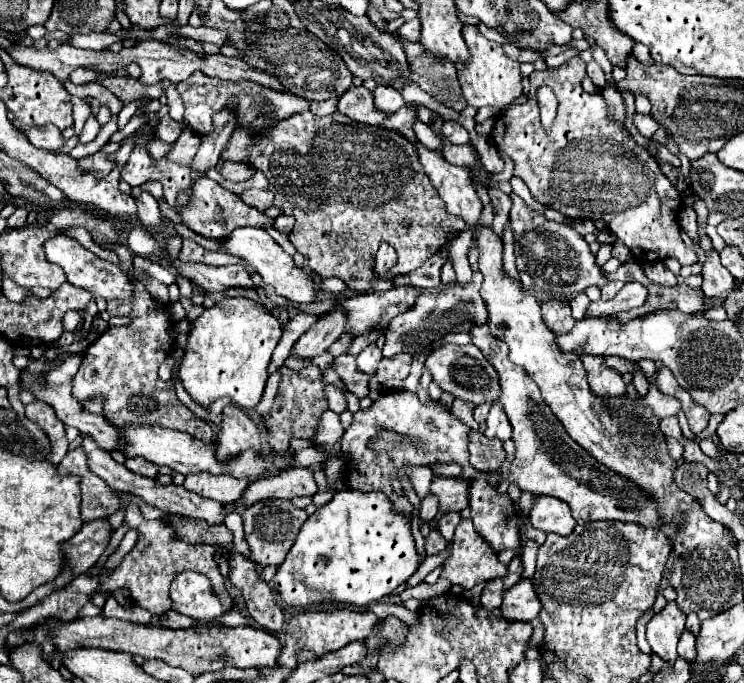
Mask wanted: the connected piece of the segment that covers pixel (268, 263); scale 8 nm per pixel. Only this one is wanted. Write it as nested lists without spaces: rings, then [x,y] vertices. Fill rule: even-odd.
[[[236,228],[236,232],[232,232],[232,236],[228,240],[222,240],[224,248],[242,258],[246,264],[250,264],[262,278],[266,284],[272,284],[276,288],[276,294],[284,296],[286,300],[298,302],[298,304],[310,304],[316,298],[316,292],[320,290],[320,280],[314,278],[312,274],[308,274],[304,268],[298,268],[292,260],[292,256],[288,256],[280,244],[276,244],[268,232],[258,230],[258,228]]]

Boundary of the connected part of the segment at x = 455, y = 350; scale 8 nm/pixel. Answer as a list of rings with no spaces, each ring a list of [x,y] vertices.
[[[446,344],[442,348],[436,348],[428,356],[426,368],[432,372],[434,382],[442,390],[454,394],[456,398],[462,398],[462,400],[468,400],[474,404],[482,404],[486,400],[498,400],[500,398],[500,384],[498,384],[496,370],[492,368],[492,364],[488,364],[488,360],[482,356],[482,352],[474,344],[466,344],[466,346]]]

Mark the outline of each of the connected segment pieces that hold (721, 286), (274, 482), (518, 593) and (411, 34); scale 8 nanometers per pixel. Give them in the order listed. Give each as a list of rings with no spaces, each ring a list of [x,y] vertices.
[[[716,250],[706,252],[704,262],[702,262],[702,278],[704,278],[702,290],[708,298],[726,292],[726,272],[728,270],[720,264],[718,252]]]
[[[288,468],[276,476],[264,476],[260,480],[254,480],[240,502],[226,506],[226,512],[240,508],[248,508],[250,504],[266,498],[286,498],[292,500],[296,496],[314,496],[318,492],[318,486],[314,482],[314,474],[310,468]]]
[[[520,580],[514,588],[506,590],[504,594],[504,604],[500,608],[504,612],[504,616],[508,618],[516,618],[516,620],[534,620],[540,610],[542,604],[538,600],[538,594],[534,590],[532,580]]]
[[[418,18],[404,22],[398,30],[400,30],[400,36],[404,36],[404,40],[412,40],[412,42],[420,40],[420,20]]]

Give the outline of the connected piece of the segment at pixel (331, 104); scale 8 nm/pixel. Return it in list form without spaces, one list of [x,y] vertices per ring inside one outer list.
[[[334,96],[334,98],[328,98],[328,100],[322,100],[322,102],[310,102],[310,112],[312,114],[318,114],[318,116],[330,116],[332,112],[336,112],[336,108],[338,108],[338,96]]]

